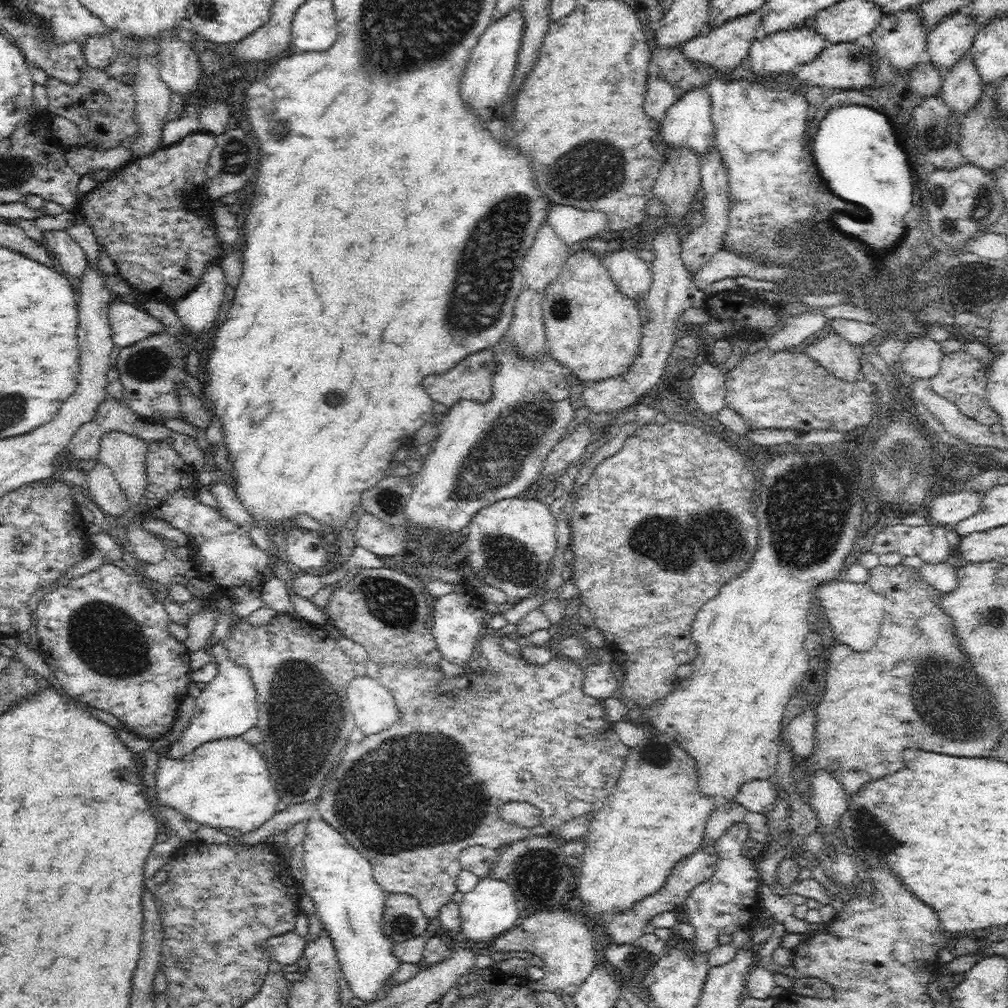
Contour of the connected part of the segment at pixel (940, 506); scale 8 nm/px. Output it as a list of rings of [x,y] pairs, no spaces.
[[[975,490],[950,491],[933,499],[925,514],[932,523],[953,529],[958,521],[978,512],[983,496],[984,493]]]

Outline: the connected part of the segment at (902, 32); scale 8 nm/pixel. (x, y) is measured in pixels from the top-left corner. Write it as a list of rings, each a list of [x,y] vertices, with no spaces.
[[[918,8],[898,10],[894,14],[883,14],[880,24],[872,30],[873,52],[876,60],[886,60],[892,69],[902,75],[908,75],[925,58],[927,47],[927,28],[921,23]]]

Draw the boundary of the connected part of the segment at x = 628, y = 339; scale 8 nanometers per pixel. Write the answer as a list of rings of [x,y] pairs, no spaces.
[[[590,250],[571,252],[554,282],[550,282],[543,295],[542,309],[547,338],[547,350],[552,358],[571,370],[571,376],[589,384],[622,376],[640,354],[642,322],[638,313],[641,303],[624,297],[618,290],[606,267],[605,258]]]

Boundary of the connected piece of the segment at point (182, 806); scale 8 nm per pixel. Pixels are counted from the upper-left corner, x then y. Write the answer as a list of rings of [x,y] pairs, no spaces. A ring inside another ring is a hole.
[[[241,736],[206,742],[181,759],[161,756],[157,772],[157,802],[183,814],[184,818],[194,826],[204,824],[210,828],[234,828],[250,832],[272,818],[277,813],[275,810],[278,802],[281,801],[276,785],[272,783],[268,766],[262,758],[262,752],[258,752],[258,748],[248,744]]]

